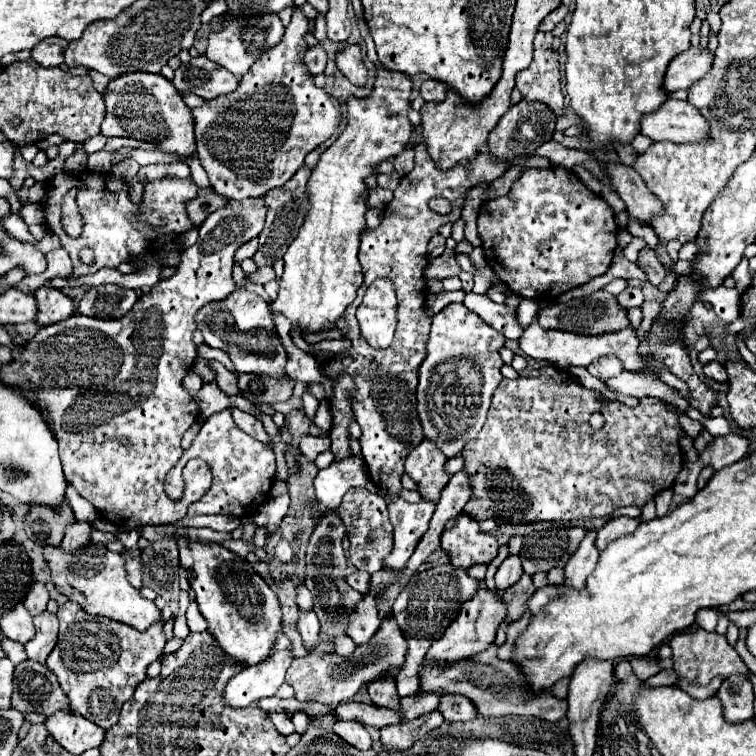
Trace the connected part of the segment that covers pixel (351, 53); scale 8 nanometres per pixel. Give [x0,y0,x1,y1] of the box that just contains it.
[335,46,367,86]

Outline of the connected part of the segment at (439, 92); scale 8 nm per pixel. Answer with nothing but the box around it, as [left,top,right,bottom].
[421,80,447,102]

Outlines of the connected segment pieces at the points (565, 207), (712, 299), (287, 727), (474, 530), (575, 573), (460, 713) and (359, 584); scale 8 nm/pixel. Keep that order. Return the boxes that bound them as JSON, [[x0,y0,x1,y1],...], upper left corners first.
[[477,168,617,302],[699,286,739,322],[269,714,295,736],[441,512,499,568],[563,530,599,588],[437,694,477,722],[345,572,371,594]]

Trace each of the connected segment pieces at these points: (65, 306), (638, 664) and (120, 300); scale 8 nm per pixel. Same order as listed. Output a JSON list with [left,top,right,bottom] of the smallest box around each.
[[35,286,75,328],[629,658,661,682],[77,286,137,320]]

